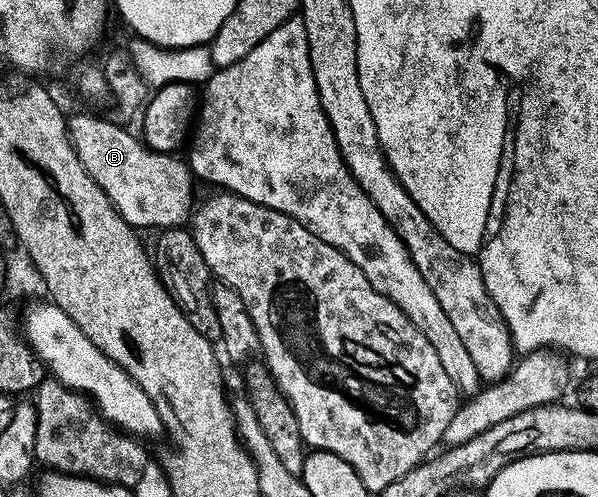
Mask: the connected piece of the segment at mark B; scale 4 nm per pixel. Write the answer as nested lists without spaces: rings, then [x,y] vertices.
[[[76,115],[68,119],[68,135],[78,153],[78,161],[82,161],[86,173],[98,181],[102,193],[110,197],[131,227],[167,229],[187,224],[194,211],[194,176],[187,162],[172,153],[152,152],[143,138],[136,136],[135,139],[128,129],[108,117]]]

